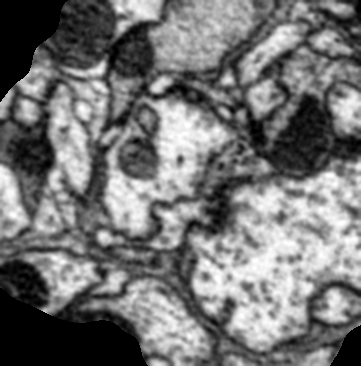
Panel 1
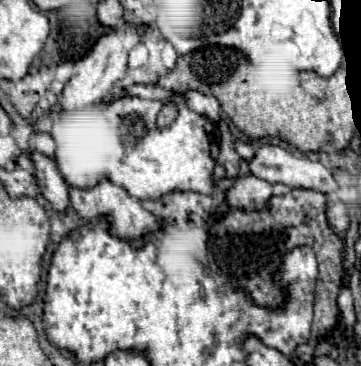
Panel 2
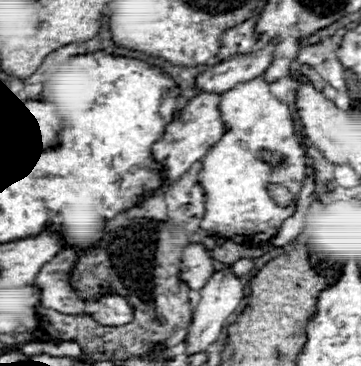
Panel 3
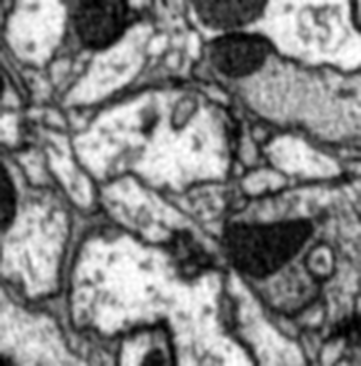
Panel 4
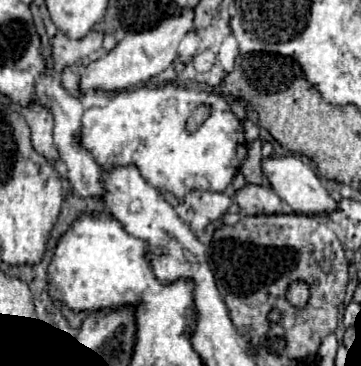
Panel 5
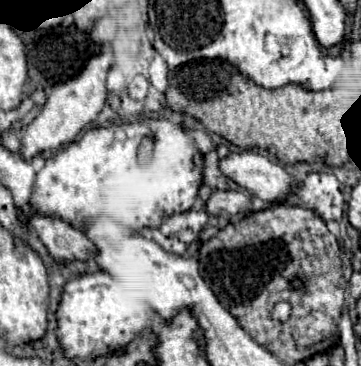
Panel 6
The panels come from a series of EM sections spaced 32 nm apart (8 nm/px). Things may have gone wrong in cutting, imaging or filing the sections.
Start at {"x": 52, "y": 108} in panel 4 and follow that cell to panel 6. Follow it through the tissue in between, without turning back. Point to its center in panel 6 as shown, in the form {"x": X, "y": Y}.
{"x": 10, "y": 140}

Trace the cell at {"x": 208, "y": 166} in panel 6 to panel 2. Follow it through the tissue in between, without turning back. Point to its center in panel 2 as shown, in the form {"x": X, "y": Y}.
{"x": 231, "y": 160}

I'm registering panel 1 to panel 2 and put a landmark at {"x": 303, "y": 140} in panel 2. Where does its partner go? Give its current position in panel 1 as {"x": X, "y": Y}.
{"x": 247, "y": 26}

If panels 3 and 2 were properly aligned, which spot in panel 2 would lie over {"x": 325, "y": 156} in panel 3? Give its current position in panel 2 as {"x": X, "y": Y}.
{"x": 119, "y": 80}

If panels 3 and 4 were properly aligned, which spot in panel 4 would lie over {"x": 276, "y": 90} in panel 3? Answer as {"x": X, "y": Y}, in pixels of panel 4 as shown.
{"x": 82, "y": 123}

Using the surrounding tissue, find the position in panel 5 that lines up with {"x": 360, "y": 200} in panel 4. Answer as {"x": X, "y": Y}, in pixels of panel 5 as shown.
{"x": 350, "y": 244}

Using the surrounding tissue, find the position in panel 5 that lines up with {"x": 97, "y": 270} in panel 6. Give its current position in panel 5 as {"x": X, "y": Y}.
{"x": 111, "y": 221}

